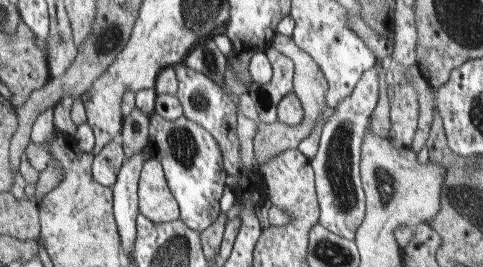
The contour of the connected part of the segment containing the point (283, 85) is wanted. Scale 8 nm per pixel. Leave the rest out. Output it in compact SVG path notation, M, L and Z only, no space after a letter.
M271 47L266 53L273 68L273 76L267 84L255 84L249 92L254 100L260 120L266 124L277 120L277 106L284 96L293 91L294 64Z

